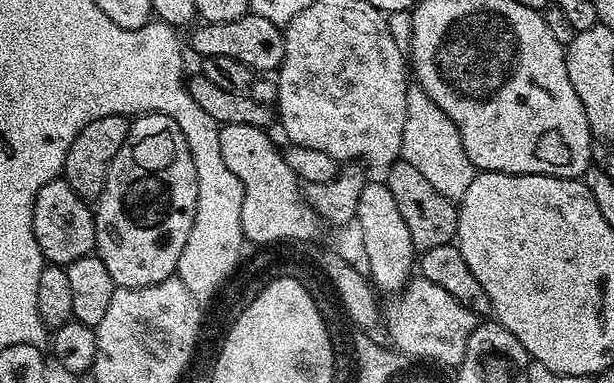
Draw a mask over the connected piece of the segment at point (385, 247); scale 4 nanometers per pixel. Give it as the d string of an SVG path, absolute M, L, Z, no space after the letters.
M366 181L363 193L359 195L355 226L361 229L361 250L365 253L366 264L369 265L367 274L372 285L381 292L404 290L415 270L415 251L411 232L407 232L407 223L403 221L403 215L395 205L395 196L391 196L391 188L387 188L384 181Z

